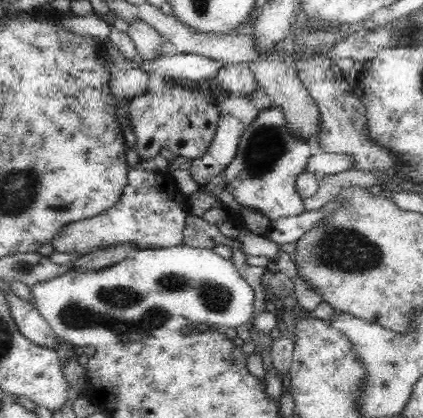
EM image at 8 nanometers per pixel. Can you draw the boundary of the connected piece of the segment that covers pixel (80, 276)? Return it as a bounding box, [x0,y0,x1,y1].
[32,247,254,348]

